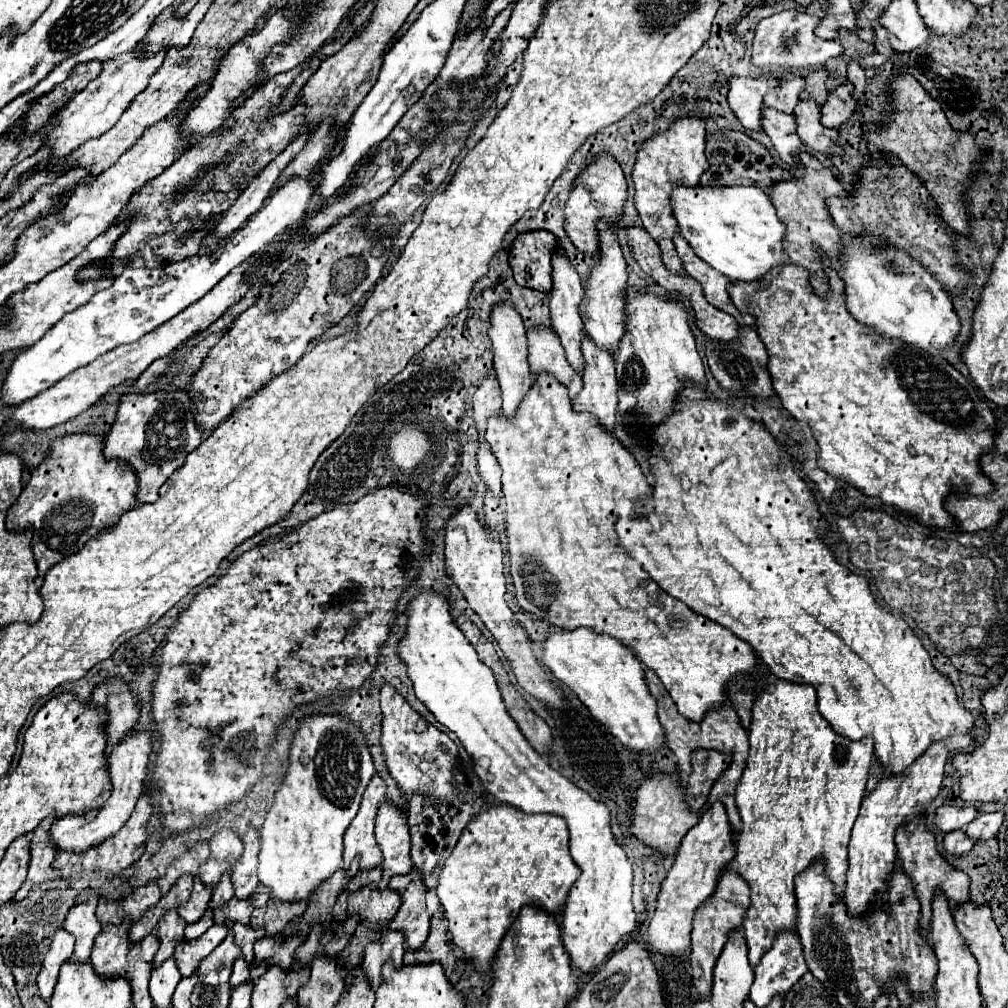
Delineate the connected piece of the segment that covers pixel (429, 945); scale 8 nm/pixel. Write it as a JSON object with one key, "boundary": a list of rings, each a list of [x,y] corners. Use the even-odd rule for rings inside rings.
{"boundary":[[[441,912],[433,914],[431,918],[431,928],[429,928],[429,936],[425,940],[425,944],[415,950],[415,952],[405,952],[403,964],[411,966],[411,964],[431,964],[437,962],[445,968],[445,976],[451,984],[457,984],[461,978],[461,970],[457,968],[457,958],[447,942],[447,924],[441,916]]]}

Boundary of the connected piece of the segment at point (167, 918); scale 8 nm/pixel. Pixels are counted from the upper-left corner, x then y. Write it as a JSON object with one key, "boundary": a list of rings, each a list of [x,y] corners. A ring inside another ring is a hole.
{"boundary":[[[169,910],[157,924],[157,930],[155,930],[155,936],[159,938],[159,950],[155,954],[155,968],[159,964],[163,964],[167,958],[173,956],[173,950],[177,944],[183,942],[183,928],[185,928],[185,922],[177,916],[177,910]]]}

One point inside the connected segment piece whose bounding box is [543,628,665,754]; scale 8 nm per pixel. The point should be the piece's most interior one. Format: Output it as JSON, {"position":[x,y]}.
{"position":[609,680]}

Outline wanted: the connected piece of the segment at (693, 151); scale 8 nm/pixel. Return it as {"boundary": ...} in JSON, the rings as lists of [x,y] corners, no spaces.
{"boundary":[[[679,118],[667,132],[653,136],[637,152],[637,162],[633,166],[633,182],[637,192],[635,206],[645,230],[661,248],[663,264],[673,274],[685,274],[685,268],[673,246],[673,236],[679,232],[679,226],[671,212],[671,192],[675,190],[675,186],[695,188],[705,170],[705,122],[699,118]]]}

